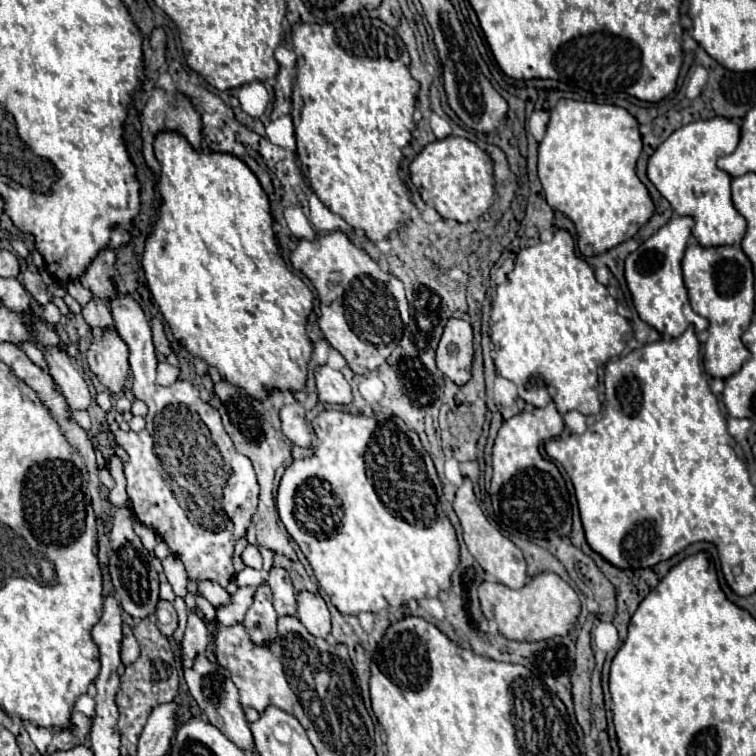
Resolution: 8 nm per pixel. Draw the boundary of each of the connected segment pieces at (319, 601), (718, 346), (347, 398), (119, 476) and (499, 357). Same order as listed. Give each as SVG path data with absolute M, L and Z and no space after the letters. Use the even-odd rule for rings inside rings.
M302 590L296 594L296 602L296 618L308 628L310 634L326 638L330 634L330 612L324 598L318 592Z
M694 244L682 258L682 274L692 310L710 322L708 340L704 344L704 370L712 378L724 380L736 374L740 366L750 358L750 352L744 348L740 338L754 316L752 266L742 254L740 246L702 248Z
M318 366L314 372L314 378L316 378L316 390L318 390L320 402L324 404L352 402L350 384L344 380L344 376L338 370L332 370L330 366Z
M98 430L96 440L98 440L98 446L100 446L104 458L108 460L108 470L110 470L110 474L114 478L114 488L110 488L108 496L106 496L106 500L116 508L116 514L114 514L114 520L112 520L112 530L110 530L110 544L112 544L112 550L110 550L110 576L112 576L112 584L114 584L116 596L120 598L120 606L122 606L124 612L128 612L134 620L148 618L154 612L156 604L158 604L158 572L150 564L152 554L142 546L140 538L132 530L132 512L128 508L124 466L122 466L120 458L116 456L116 452L114 452L114 448L110 444L108 432Z
M558 230L554 234L554 238L550 242L540 242L536 246L530 246L530 248L524 248L518 252L516 256L516 262L514 262L514 270L506 276L506 280L502 284L498 284L496 288L496 298L492 300L492 318L491 318L491 340L494 344L496 356L494 358L494 366L496 366L496 372L498 376L510 380L516 384L518 388L518 396L526 402L526 404L532 404L536 408L540 406L546 406L550 402L556 404L558 412L560 414L566 414L570 410L578 410L586 416L590 414L598 414L600 412L600 400L598 400L598 368L602 368L610 358L622 354L622 350L626 348L626 342L628 342L628 336L630 336L630 322L626 318L622 318L618 312L616 312L616 300L608 294L606 286L602 286L596 278L594 278L594 270L582 260L576 256L574 252L574 242L572 242L572 236L564 230Z

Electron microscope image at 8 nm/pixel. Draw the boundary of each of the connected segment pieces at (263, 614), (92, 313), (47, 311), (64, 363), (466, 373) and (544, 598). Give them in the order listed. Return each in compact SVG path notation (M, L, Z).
M264 582L262 586L256 588L254 602L248 608L246 618L244 618L244 626L246 626L246 630L254 642L264 642L264 640L274 638L276 620L278 620L278 614L272 606L270 586Z
M92 296L92 300L88 302L88 306L82 308L82 316L90 324L90 328L96 330L96 332L102 332L106 328L114 328L108 304L102 298Z
M48 302L46 306L44 306L43 320L52 324L52 326L56 326L58 322L60 322L60 310L58 310L58 306L54 304L54 302Z
M50 348L50 350L46 350L44 358L50 366L52 378L60 384L62 394L64 394L66 402L70 404L70 408L86 410L92 402L92 396L88 392L88 386L80 374L80 370L72 364L72 360L66 356L66 352Z
M450 318L444 326L440 344L436 348L436 366L458 386L470 380L472 370L472 326L462 318Z
M540 572L530 576L528 582L518 590L512 590L498 582L482 582L478 588L478 600L482 614L498 626L498 632L518 642L566 636L580 614L578 594L568 582L552 572Z

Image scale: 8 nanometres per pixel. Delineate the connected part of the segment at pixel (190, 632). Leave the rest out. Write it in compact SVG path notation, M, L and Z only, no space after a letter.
M194 610L188 612L188 628L182 640L182 662L184 666L192 666L192 660L198 652L204 652L208 646L208 628L202 616Z

